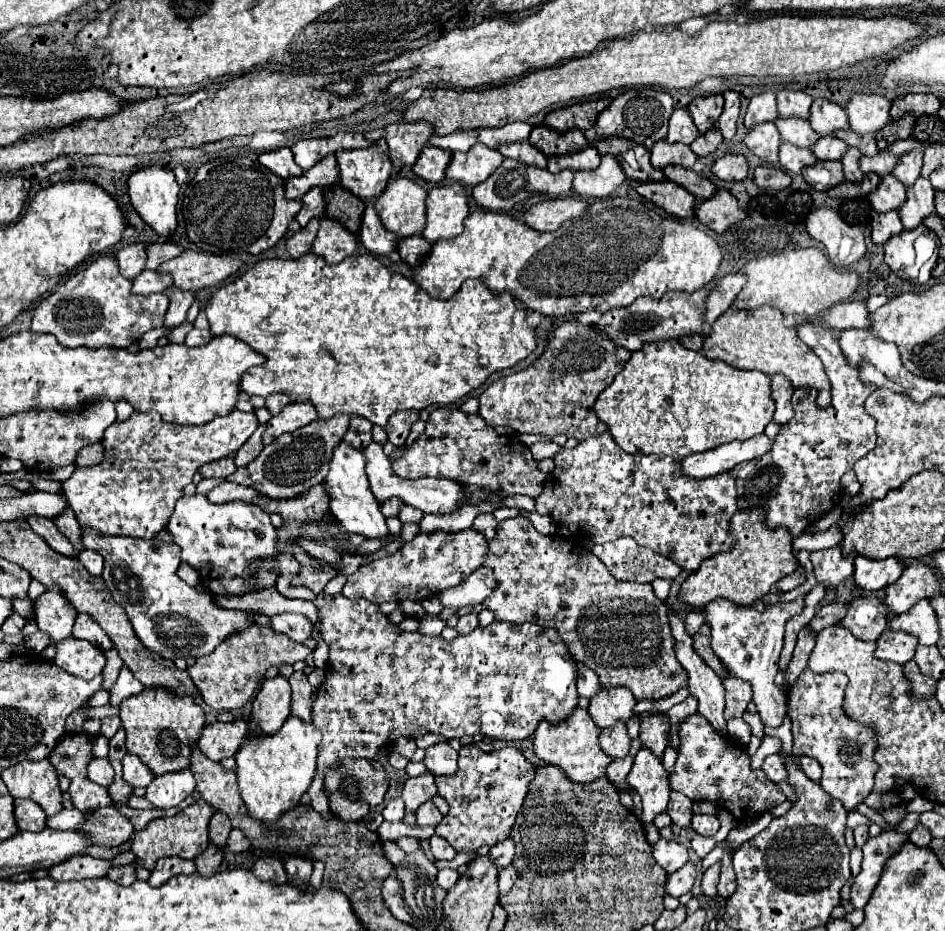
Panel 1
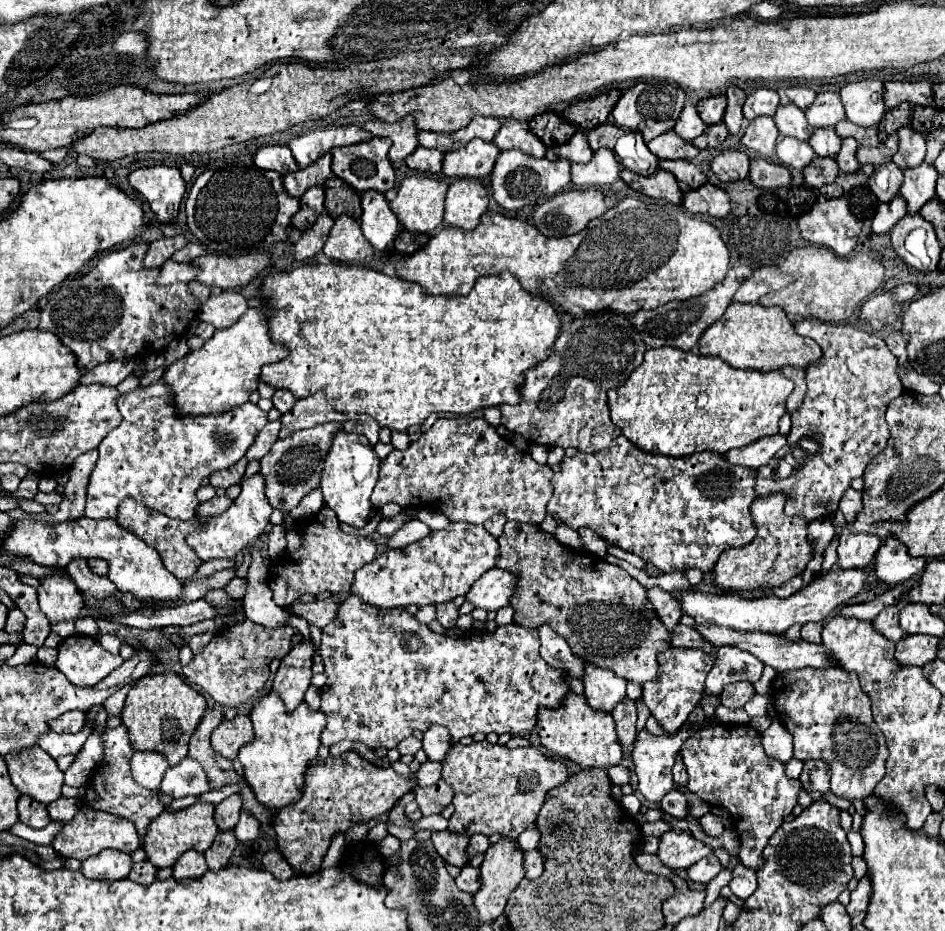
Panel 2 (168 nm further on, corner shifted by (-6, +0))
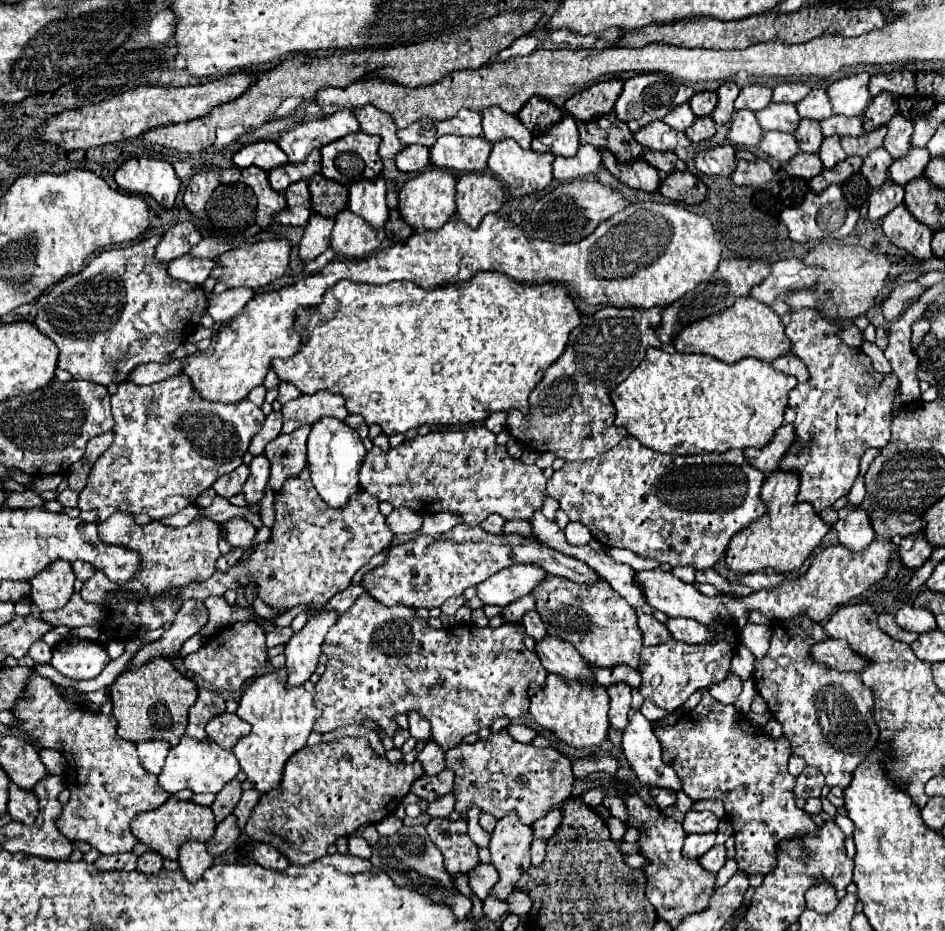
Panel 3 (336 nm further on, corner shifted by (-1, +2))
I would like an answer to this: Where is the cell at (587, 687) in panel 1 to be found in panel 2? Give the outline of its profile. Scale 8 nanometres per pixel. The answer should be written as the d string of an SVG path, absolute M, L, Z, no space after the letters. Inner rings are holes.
M539 627L539 637L541 637L541 657L551 667L561 667L561 669L569 671L571 677L583 679L585 663L583 663L583 659L579 659L571 653L567 641L561 635L557 635L551 627Z

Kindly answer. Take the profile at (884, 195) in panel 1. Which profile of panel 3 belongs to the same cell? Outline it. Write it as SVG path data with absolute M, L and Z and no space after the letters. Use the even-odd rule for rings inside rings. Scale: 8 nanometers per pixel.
M874 149L872 153L868 153L864 157L864 163L860 167L862 175L868 179L870 187L876 189L878 185L882 185L882 181L886 181L888 177L888 167L890 167L890 153L886 153L886 149Z

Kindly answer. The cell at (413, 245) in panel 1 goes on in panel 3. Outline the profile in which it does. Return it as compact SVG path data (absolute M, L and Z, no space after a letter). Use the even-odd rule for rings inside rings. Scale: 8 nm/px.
M390 209L390 217L388 217L384 229L386 229L388 239L394 243L404 243L414 233L414 229L408 223L404 223L398 209Z

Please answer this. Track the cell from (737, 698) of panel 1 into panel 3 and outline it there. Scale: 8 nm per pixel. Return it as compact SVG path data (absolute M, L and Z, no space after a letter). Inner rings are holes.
M730 673L730 677L726 677L726 681L714 685L714 689L710 689L710 695L714 699L718 699L720 703L734 703L736 697L742 691L742 679L734 673Z

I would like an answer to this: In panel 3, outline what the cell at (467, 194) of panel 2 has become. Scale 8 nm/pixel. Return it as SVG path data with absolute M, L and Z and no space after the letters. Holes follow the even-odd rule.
M462 173L456 185L456 215L470 227L478 227L484 215L498 213L508 201L504 185L488 173Z

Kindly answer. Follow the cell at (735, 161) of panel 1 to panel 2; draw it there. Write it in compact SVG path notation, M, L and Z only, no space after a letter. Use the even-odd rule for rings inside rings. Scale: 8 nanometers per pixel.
M723 151L711 161L711 171L721 181L737 181L749 175L749 157L741 151Z

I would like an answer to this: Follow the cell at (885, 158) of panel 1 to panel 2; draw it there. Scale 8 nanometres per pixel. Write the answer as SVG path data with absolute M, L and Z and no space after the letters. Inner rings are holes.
M889 135L889 139L885 143L881 143L879 147L859 147L857 149L857 161L861 165L883 165L889 163L895 155L899 147L899 137L897 135Z

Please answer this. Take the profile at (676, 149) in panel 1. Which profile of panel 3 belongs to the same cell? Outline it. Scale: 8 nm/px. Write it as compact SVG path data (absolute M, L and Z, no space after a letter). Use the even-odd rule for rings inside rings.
M652 121L652 123L644 125L642 129L638 129L638 133L634 133L634 139L642 147L650 147L656 151L674 151L678 145L682 145L682 147L690 145L690 141L684 133L670 129L664 121Z

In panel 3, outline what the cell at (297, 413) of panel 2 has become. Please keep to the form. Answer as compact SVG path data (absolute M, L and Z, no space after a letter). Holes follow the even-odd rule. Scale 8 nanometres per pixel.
M318 391L314 395L302 395L294 401L288 401L282 413L284 413L282 433L290 433L302 425L312 425L324 415L330 415L336 419L348 417L348 411L344 407L344 397L334 395L330 391Z

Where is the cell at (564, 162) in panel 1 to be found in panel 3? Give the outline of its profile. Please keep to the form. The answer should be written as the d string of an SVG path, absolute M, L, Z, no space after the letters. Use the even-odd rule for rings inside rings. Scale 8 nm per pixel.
M564 115L562 121L558 121L556 125L552 125L548 129L548 135L552 137L552 153L554 155L572 157L578 151L578 147L580 147L576 121L570 115Z

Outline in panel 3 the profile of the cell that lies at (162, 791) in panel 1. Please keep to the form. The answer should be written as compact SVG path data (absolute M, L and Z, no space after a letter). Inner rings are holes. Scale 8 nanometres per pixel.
M184 735L180 743L170 749L158 781L168 793L178 793L182 789L190 789L192 793L218 793L230 779L238 775L238 769L238 759L234 757L232 749L224 749L212 739L198 741Z

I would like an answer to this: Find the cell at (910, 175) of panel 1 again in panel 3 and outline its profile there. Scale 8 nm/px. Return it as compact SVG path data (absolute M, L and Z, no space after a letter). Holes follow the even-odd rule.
M896 113L888 123L886 123L886 137L884 137L884 149L894 157L904 157L910 149L910 137L912 137L912 121Z

